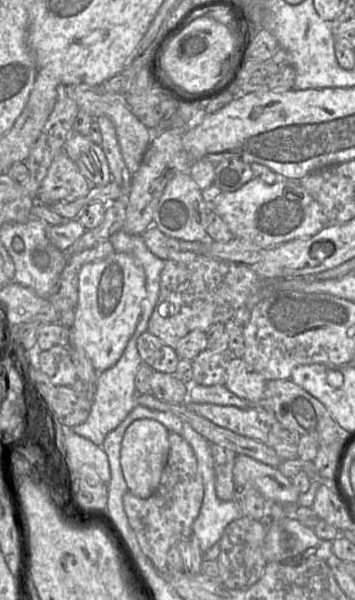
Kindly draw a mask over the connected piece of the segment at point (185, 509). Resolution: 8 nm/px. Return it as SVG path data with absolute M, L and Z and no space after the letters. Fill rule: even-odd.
M169 432L169 454L156 491L147 499L141 499L131 492L123 496L123 507L143 553L152 561L157 571L167 580L167 553L178 542L182 531L192 529L200 512L204 486L197 459L192 447L181 436Z

